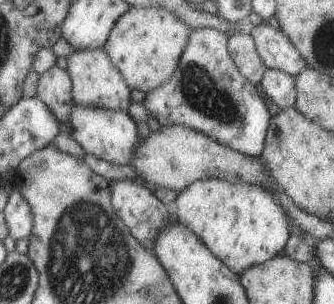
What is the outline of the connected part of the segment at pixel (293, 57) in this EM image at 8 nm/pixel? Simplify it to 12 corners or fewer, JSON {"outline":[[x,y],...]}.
{"outline":[[253,20],[247,33],[265,68],[294,78],[306,66],[280,29]]}

